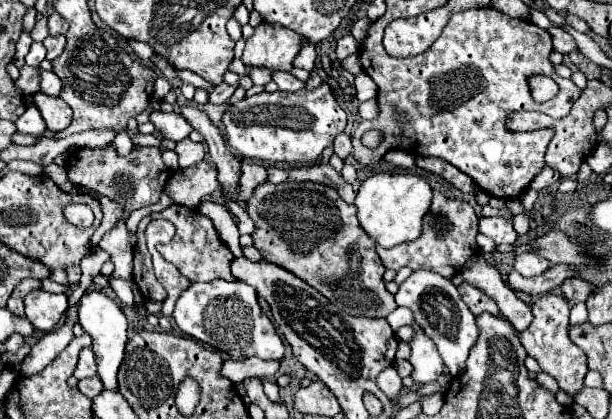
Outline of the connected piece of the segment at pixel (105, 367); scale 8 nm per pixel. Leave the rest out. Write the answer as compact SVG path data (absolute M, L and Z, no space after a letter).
M87 290L83 294L81 306L79 306L79 324L93 338L93 352L95 352L95 358L97 358L99 378L101 378L105 390L117 392L117 372L119 372L119 366L123 362L125 344L127 344L127 320L125 320L125 314L121 312L119 304L115 304L105 292Z

